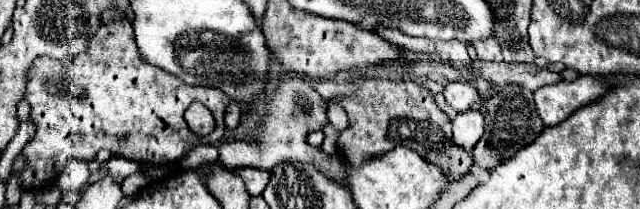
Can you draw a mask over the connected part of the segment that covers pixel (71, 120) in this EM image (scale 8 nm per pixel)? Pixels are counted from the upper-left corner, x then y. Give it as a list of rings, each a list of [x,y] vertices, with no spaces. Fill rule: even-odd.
[[[126,19],[102,25],[94,39],[90,39],[88,51],[72,59],[70,65],[64,65],[58,59],[40,57],[28,73],[26,101],[32,105],[30,121],[36,125],[36,135],[22,151],[28,159],[26,171],[20,173],[22,189],[30,189],[32,181],[34,189],[42,189],[46,181],[56,181],[68,159],[74,155],[84,161],[92,161],[102,147],[112,147],[110,151],[114,155],[136,163],[164,165],[180,161],[200,143],[216,145],[226,129],[224,111],[230,103],[226,101],[226,95],[214,87],[188,85],[146,63],[136,49],[134,31]],[[62,73],[70,77],[70,97],[54,99],[46,93],[42,83],[48,77],[60,77]],[[194,101],[204,103],[216,119],[216,129],[206,137],[194,135],[184,121],[184,111]]]

